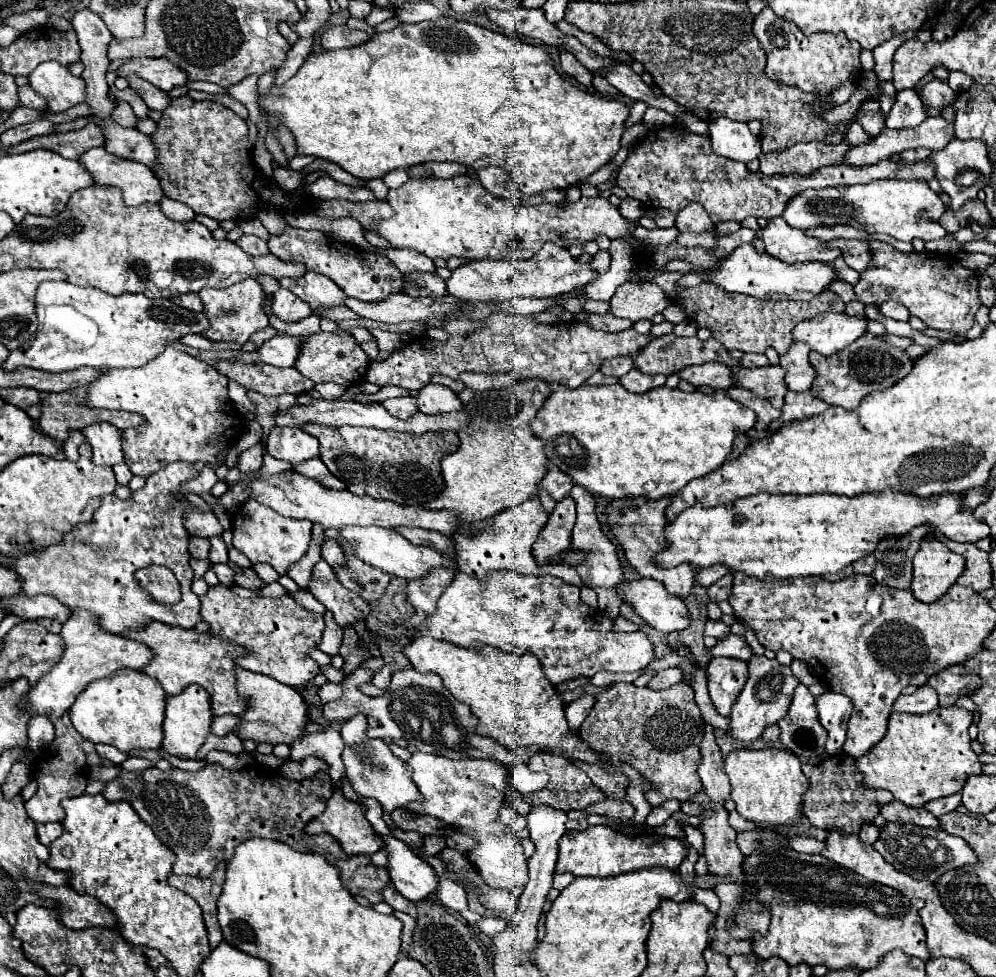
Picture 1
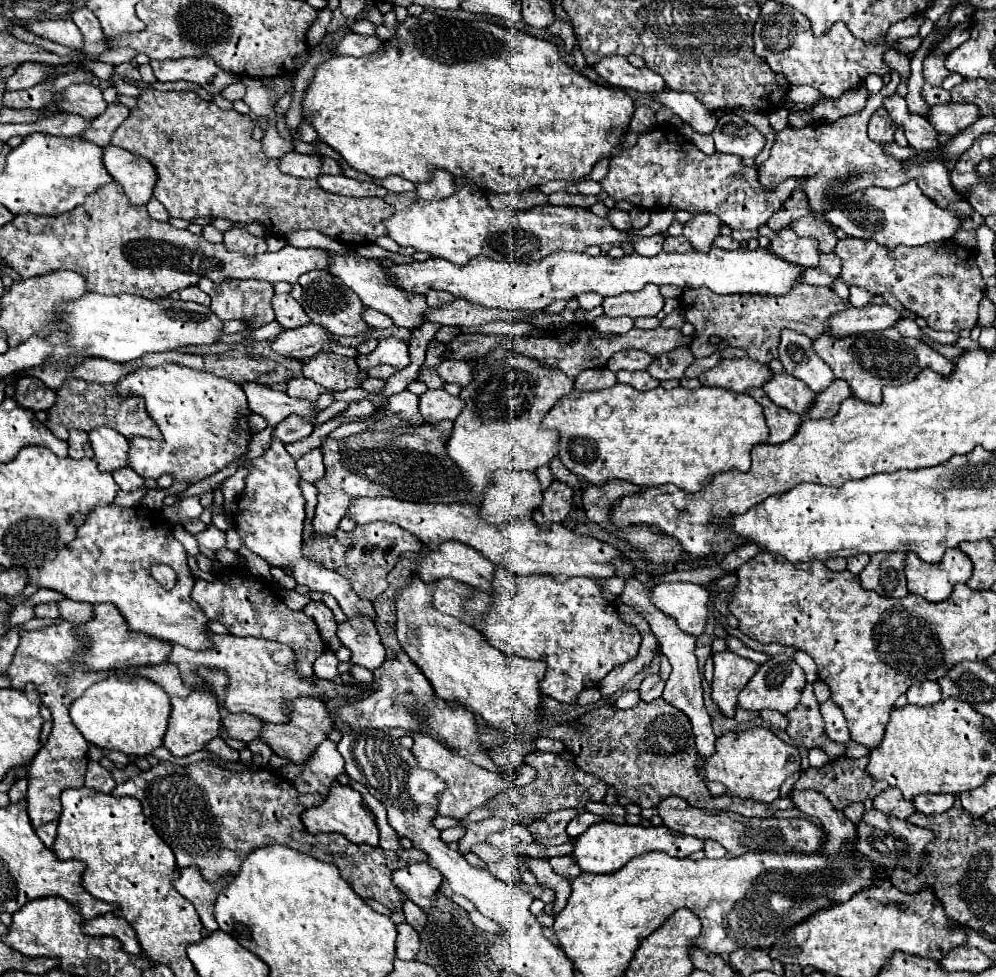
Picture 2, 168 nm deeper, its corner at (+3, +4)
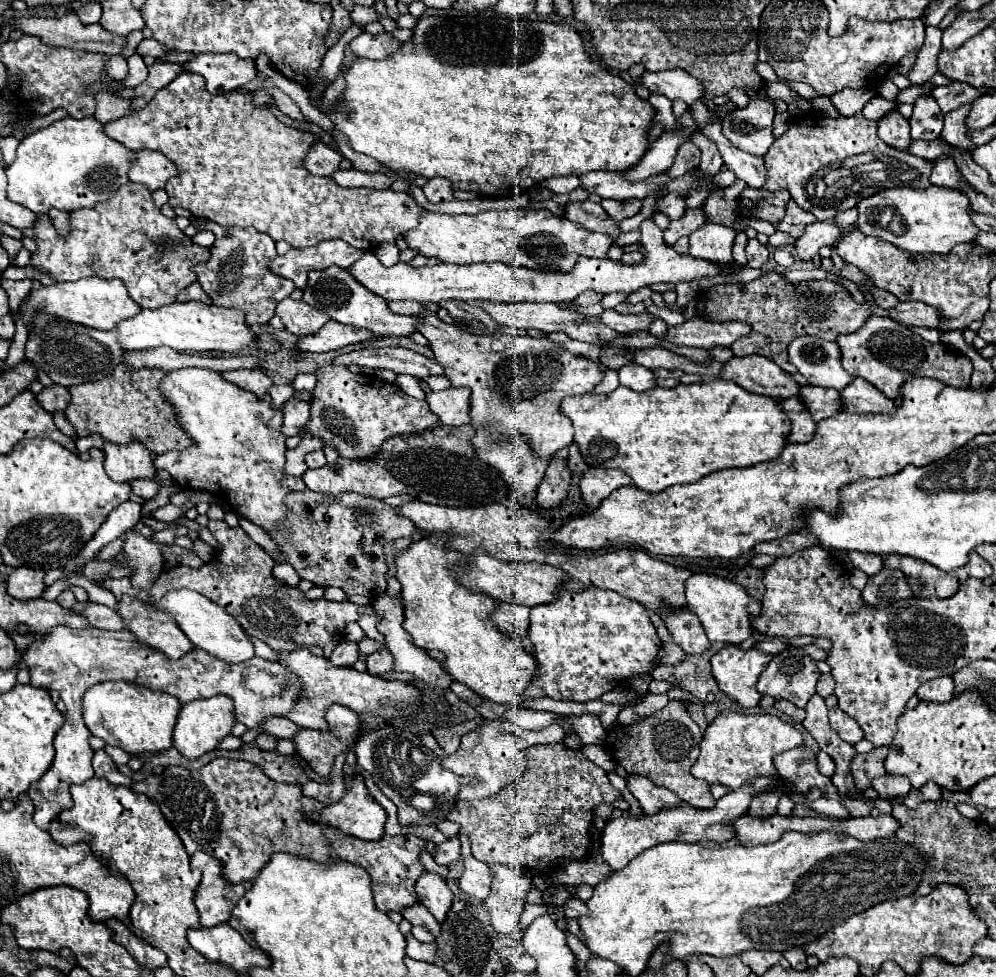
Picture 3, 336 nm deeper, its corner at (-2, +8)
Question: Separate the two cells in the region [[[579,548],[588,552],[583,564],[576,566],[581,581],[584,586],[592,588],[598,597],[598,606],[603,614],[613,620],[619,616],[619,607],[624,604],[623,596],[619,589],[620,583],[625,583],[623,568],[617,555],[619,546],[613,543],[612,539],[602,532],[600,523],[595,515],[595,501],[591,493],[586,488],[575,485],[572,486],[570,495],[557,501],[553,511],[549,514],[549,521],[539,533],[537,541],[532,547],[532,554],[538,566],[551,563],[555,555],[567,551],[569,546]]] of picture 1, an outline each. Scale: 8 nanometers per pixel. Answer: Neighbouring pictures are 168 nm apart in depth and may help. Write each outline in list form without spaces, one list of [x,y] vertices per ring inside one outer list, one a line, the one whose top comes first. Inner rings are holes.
[[[575,485],[572,486],[570,497],[576,503],[576,524],[572,530],[572,545],[573,548],[579,548],[588,552],[583,564],[576,566],[581,581],[584,586],[592,588],[598,597],[598,606],[603,614],[609,616],[613,620],[619,616],[619,607],[624,604],[623,596],[619,589],[620,583],[625,583],[623,568],[617,555],[619,546],[613,543],[612,539],[602,532],[600,523],[595,515],[595,501],[591,497],[591,493],[586,488]]]
[[[570,495],[557,501],[549,514],[549,521],[539,533],[532,547],[532,554],[538,566],[551,563],[555,555],[572,546],[572,530],[576,524],[576,503]]]

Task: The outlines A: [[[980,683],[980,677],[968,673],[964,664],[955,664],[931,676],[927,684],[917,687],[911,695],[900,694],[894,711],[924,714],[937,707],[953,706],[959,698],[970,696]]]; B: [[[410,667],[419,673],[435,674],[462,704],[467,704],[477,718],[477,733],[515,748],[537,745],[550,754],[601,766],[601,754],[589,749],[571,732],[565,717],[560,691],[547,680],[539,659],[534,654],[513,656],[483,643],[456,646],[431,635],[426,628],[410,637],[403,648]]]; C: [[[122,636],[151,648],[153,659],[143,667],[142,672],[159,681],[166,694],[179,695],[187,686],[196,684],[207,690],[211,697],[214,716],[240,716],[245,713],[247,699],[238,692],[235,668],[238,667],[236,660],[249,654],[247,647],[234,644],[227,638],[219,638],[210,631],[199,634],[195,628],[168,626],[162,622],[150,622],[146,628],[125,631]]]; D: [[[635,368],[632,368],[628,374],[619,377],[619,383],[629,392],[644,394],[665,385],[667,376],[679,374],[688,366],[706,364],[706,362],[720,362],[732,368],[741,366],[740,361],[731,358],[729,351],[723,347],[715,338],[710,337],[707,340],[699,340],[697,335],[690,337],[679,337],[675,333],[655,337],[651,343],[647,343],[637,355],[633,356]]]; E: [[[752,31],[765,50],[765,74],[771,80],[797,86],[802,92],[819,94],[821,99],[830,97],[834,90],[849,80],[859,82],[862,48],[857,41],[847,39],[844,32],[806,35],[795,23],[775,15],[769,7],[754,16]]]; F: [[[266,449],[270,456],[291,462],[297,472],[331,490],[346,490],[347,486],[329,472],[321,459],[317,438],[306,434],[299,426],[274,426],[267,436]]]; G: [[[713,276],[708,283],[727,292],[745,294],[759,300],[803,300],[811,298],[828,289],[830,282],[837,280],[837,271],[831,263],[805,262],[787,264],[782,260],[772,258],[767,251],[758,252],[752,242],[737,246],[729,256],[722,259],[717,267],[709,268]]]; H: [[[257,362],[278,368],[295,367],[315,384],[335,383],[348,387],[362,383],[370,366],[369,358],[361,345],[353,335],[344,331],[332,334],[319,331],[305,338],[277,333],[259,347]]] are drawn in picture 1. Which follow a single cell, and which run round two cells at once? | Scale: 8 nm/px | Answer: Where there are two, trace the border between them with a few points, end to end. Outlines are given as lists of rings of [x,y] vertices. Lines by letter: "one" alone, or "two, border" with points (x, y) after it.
A: two, border (927, 685), (930, 685), (937, 694), (939, 706)
B: one
C: one
D: two, border (634, 368), (642, 373), (662, 373), (666, 376)
E: one
F: two, border (320, 457), (311, 457), (292, 465)
G: one
H: two, border (304, 338), (297, 359), (293, 364), (294, 366)

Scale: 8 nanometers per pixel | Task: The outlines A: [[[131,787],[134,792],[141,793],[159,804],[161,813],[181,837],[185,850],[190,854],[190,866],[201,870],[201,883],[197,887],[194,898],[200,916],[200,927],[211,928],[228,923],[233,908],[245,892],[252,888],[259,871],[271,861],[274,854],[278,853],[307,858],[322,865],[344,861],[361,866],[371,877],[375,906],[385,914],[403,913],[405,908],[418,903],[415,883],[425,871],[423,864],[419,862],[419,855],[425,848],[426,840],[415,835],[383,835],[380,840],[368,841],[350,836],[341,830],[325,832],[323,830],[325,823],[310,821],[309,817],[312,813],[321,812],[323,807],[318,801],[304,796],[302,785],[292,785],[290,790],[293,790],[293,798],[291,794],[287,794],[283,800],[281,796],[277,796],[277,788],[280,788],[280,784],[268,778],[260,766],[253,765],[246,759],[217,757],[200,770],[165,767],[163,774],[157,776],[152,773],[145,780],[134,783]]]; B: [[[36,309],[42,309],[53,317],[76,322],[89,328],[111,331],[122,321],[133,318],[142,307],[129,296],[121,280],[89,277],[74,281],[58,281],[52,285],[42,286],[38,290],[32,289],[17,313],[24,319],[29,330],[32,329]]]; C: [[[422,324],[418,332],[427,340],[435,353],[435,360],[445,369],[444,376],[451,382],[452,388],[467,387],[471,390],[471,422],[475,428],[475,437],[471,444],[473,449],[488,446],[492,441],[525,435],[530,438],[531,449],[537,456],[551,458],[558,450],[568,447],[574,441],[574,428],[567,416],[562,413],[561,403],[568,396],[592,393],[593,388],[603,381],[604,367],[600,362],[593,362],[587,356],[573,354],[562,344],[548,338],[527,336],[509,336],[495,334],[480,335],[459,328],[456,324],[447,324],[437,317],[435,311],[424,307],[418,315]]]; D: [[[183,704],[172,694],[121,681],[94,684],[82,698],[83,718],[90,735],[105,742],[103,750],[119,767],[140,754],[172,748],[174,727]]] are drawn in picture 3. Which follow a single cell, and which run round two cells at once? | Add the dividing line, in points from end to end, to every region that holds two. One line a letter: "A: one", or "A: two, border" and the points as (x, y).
A: two, border (190, 855), (198, 850), (211, 853), (221, 863), (224, 877), (235, 883), (251, 883)
B: one
C: one
D: two, border (106, 745), (108, 743), (114, 746), (117, 745), (131, 757)

